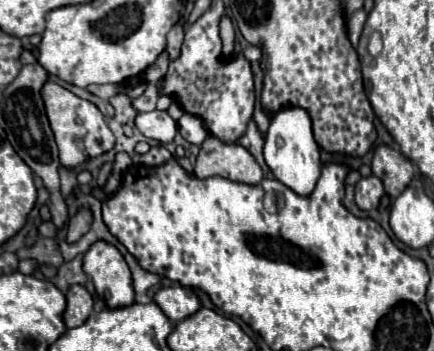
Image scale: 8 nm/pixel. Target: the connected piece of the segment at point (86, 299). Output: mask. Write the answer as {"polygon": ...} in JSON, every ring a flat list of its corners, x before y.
{"polygon":[[71,285,65,297,67,297,67,307,63,311,63,321,69,329,79,327,93,311,93,297,81,285]]}

